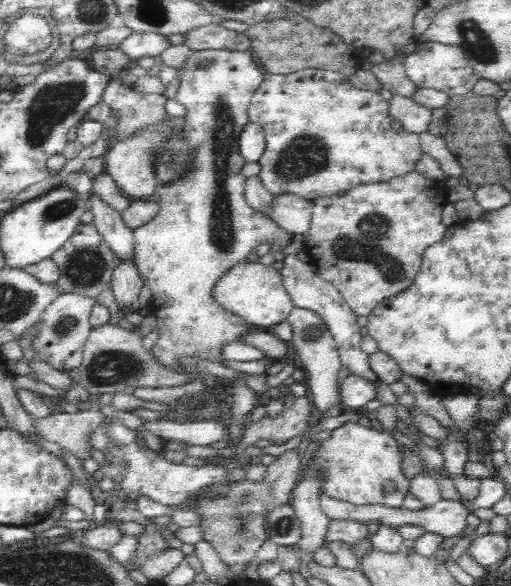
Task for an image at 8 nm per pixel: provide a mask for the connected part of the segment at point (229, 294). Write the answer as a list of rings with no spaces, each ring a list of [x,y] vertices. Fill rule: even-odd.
[[[255,259],[229,269],[225,277],[217,282],[213,294],[215,301],[223,309],[242,317],[247,324],[261,329],[263,327],[270,329],[272,325],[282,323],[295,308],[292,297],[283,285],[281,271],[262,265]]]

